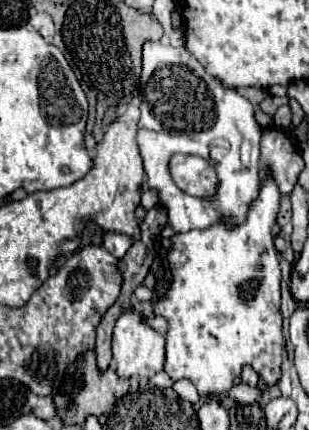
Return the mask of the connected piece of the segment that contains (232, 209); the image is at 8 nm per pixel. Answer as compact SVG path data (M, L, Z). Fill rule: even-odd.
M163 42L143 44L143 72L141 72L141 120L139 120L139 148L145 164L147 182L143 190L159 190L159 198L169 214L169 226L181 234L193 228L209 228L221 218L233 218L241 224L249 204L259 192L259 140L261 126L255 120L255 106L231 88L217 82L199 64L187 48L173 48ZM221 148L221 180L213 200L193 198L179 190L169 174L169 158L173 154L195 154L211 160L211 150Z

